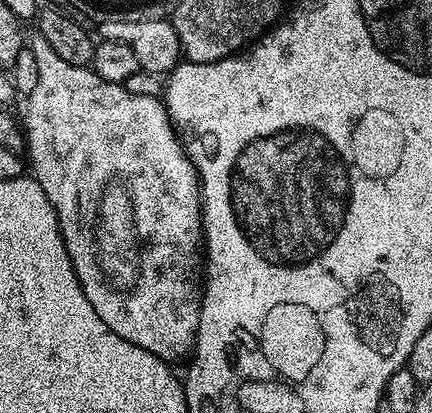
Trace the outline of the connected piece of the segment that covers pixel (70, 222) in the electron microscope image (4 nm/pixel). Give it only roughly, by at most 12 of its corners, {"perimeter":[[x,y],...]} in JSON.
{"perimeter":[[28,47],[28,169],[92,311],[175,363],[204,288],[165,104]]}

